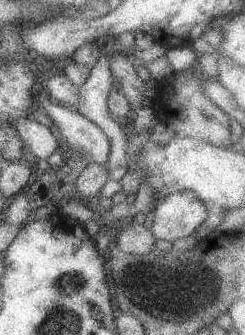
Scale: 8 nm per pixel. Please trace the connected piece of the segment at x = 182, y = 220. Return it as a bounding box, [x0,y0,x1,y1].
[151,191,210,244]

